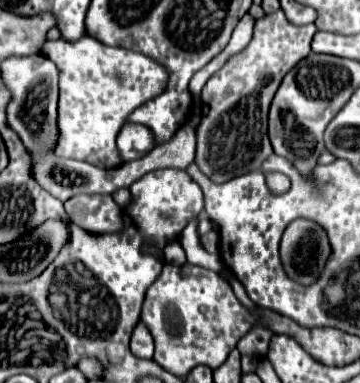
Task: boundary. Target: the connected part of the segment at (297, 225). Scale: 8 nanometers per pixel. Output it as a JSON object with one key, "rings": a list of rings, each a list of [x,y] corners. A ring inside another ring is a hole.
{"rings":[[[293,221],[281,239],[281,261],[285,273],[301,283],[311,285],[323,271],[331,245],[327,233],[313,221]]]}

